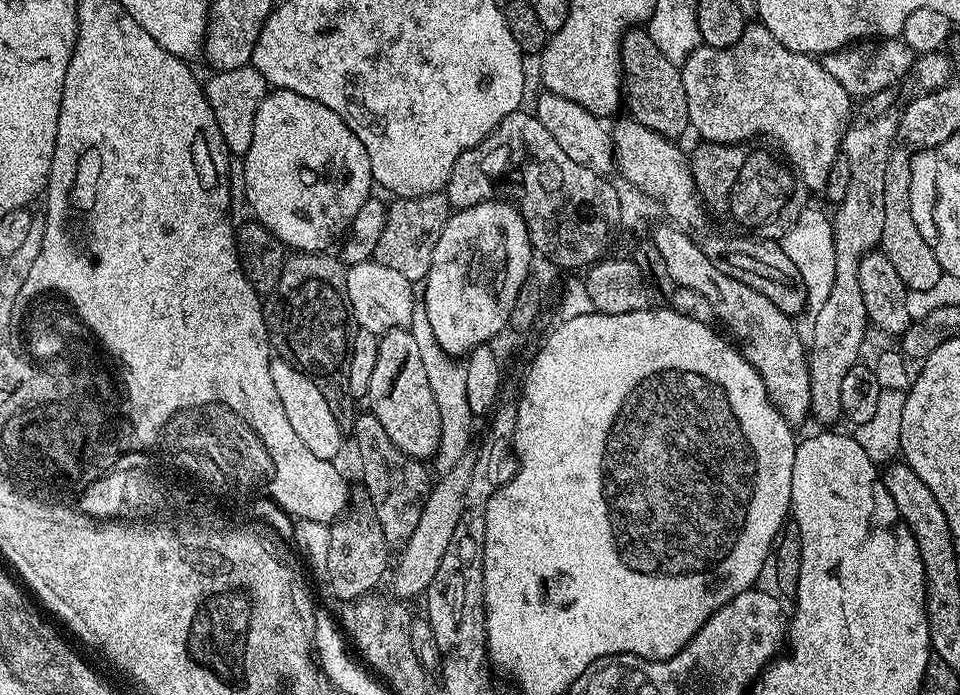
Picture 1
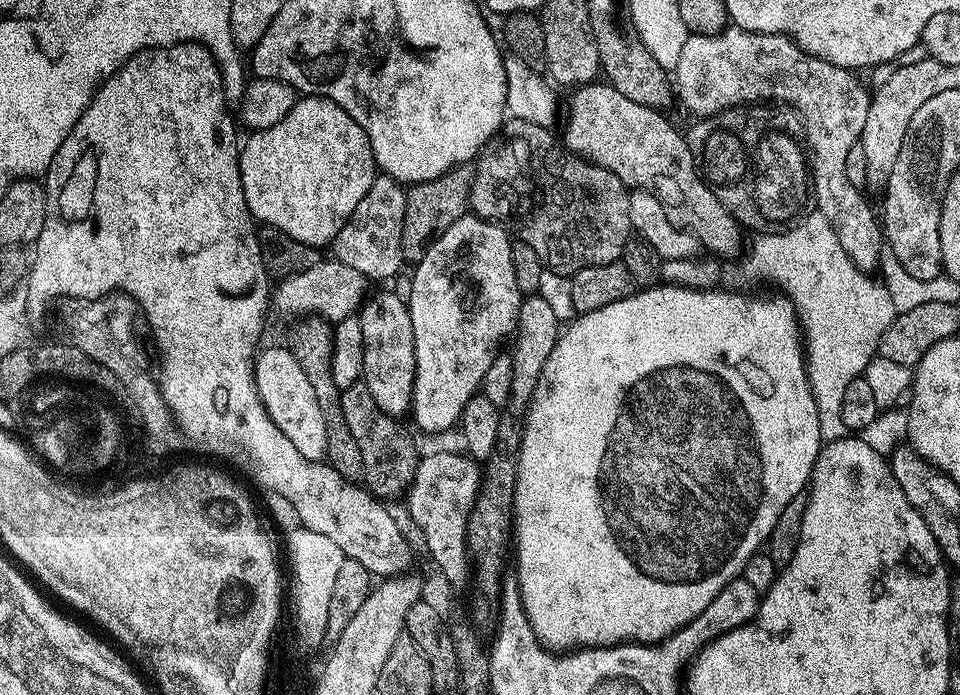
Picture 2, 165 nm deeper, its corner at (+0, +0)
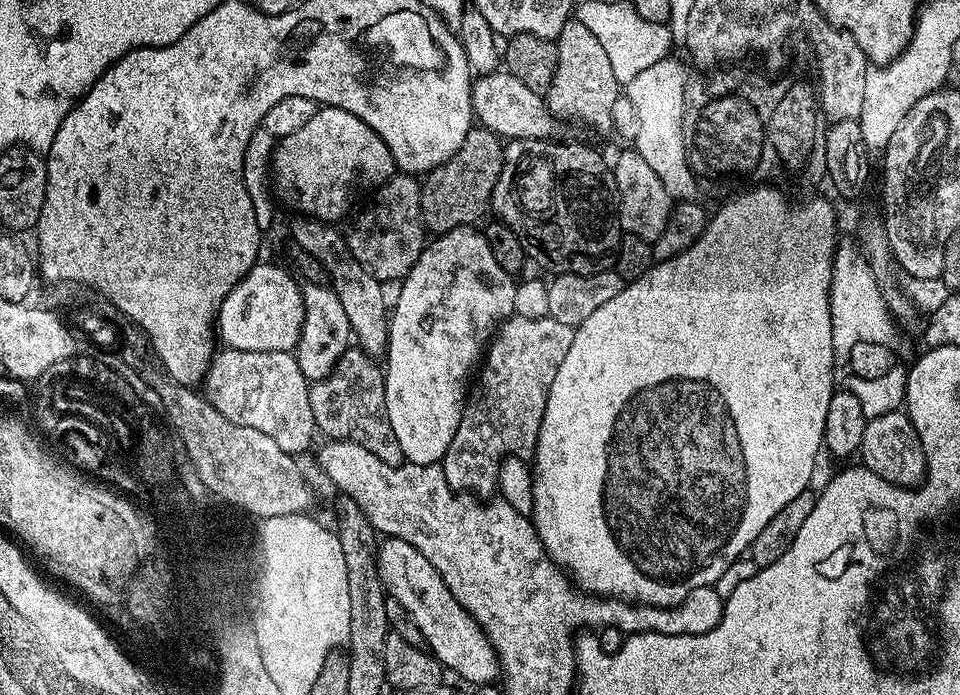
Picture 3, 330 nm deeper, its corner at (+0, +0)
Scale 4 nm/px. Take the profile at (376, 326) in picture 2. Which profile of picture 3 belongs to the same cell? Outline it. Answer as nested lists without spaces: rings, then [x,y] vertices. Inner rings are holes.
[[[303,214],[297,215],[292,224],[291,243],[300,247],[325,267],[329,275],[329,285],[338,294],[342,310],[346,310],[346,319],[352,327],[355,343],[367,356],[380,358],[388,350],[388,321],[390,310],[382,302],[380,281],[371,276],[350,254],[348,242],[343,231],[335,223],[313,220]]]

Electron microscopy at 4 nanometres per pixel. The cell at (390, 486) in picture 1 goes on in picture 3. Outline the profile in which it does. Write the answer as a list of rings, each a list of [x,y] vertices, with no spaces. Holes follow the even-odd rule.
[[[350,346],[338,358],[334,370],[326,378],[315,381],[308,389],[310,410],[314,412],[314,422],[321,433],[325,432],[325,437],[334,440],[349,440],[362,450],[370,450],[374,458],[386,462],[395,468],[405,463],[402,454],[402,446],[394,438],[394,430],[390,430],[390,418],[386,414],[386,394],[384,393],[384,370],[383,367],[373,357],[367,356],[358,346]]]

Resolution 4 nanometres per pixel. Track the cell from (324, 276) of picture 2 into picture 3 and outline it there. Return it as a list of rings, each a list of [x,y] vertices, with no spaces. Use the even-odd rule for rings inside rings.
[[[257,262],[226,294],[222,306],[216,312],[215,331],[224,348],[234,350],[258,350],[259,352],[292,352],[300,341],[300,331],[304,325],[304,293],[297,277],[291,271],[278,268],[274,264]]]

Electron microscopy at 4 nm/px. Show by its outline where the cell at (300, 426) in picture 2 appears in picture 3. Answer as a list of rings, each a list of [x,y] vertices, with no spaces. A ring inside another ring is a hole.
[[[224,348],[213,355],[202,381],[202,395],[210,400],[218,414],[228,416],[238,426],[268,432],[282,450],[301,454],[318,436],[314,412],[310,410],[310,382],[298,370],[292,352],[259,352]]]

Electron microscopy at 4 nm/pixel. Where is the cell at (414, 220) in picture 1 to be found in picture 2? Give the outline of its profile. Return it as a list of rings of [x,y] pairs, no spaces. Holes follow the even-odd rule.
[[[468,166],[452,168],[433,180],[421,184],[413,184],[406,192],[406,214],[402,222],[402,236],[400,238],[400,255],[409,265],[419,264],[426,254],[428,245],[433,239],[445,232],[450,225],[458,222],[469,211],[468,199],[472,185],[473,169]]]

